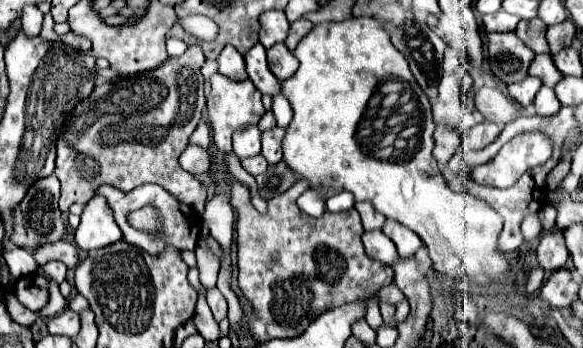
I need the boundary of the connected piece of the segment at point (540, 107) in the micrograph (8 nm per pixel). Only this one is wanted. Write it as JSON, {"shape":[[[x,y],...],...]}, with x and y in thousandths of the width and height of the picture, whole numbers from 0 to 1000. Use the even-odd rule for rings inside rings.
{"shape":[[[928,250],[914,296],[918,296],[921,330],[952,330],[962,313],[962,296],[945,250]]]}

